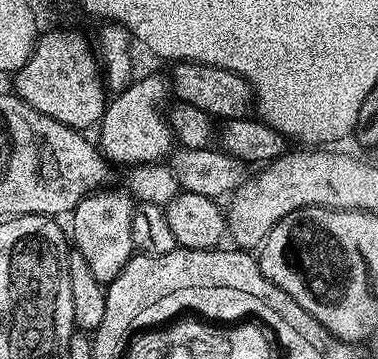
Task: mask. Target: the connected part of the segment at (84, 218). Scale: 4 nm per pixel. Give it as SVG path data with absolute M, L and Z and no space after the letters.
M109 188L91 192L90 195L85 196L74 207L73 213L69 217L69 220L71 219L70 228L68 224L68 232L72 237L73 247L80 254L84 254L84 262L88 262L88 267L92 270L92 275L96 278L96 282L103 286L114 281L116 274L120 274L120 270L124 270L124 266L136 252L132 242L132 214L134 213L135 201L129 191L122 190L122 192L117 192L116 189Z

